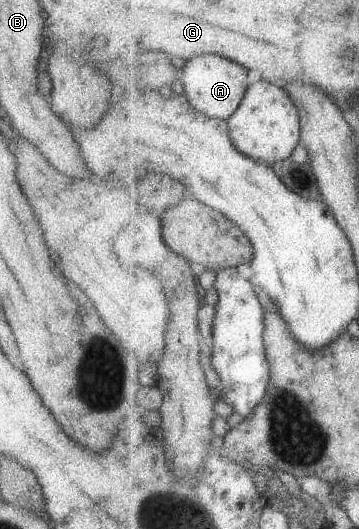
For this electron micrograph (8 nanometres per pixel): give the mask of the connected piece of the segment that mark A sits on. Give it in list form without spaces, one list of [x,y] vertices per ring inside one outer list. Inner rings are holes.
[[[202,54],[186,64],[181,82],[192,107],[209,118],[228,121],[238,111],[251,86],[248,70],[234,60],[214,54]]]

